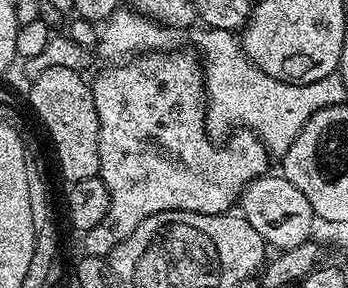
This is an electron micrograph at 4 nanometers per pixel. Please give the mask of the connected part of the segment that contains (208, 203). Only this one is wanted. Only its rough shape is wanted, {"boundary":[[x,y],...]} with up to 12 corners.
{"boundary":[[184,48],[90,85],[107,259],[163,210],[226,214],[269,173],[243,128],[215,146]]}

